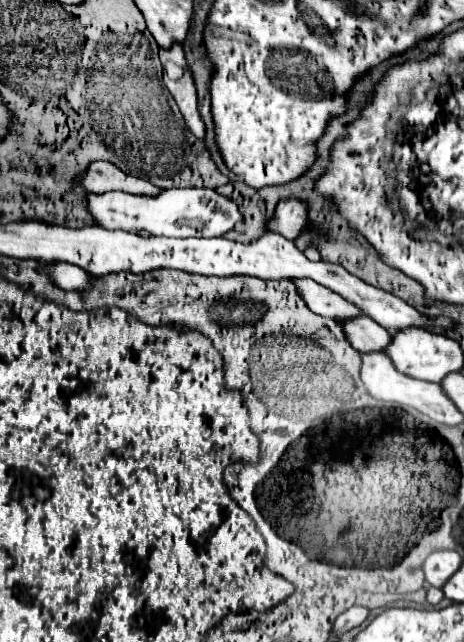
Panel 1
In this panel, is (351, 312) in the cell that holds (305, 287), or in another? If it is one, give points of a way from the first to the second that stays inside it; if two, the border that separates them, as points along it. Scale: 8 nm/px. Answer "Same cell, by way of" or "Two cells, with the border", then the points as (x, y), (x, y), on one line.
Same cell, by way of (337, 304)

